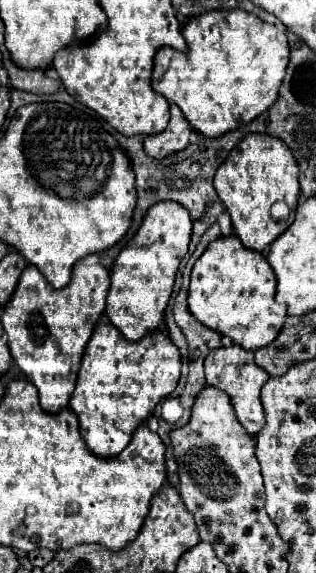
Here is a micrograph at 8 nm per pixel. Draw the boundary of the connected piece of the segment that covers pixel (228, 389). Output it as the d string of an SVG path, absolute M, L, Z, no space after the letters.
M238 344L220 346L220 348L212 350L206 356L204 368L206 368L206 384L224 390L232 398L232 404L234 404L234 410L236 410L236 416L238 416L240 424L252 436L256 432L260 432L262 426L264 426L264 412L262 412L262 402L260 402L260 390L268 382L270 376L268 376L268 372L264 372L264 368L260 368L254 362L254 352L252 350L244 350Z

